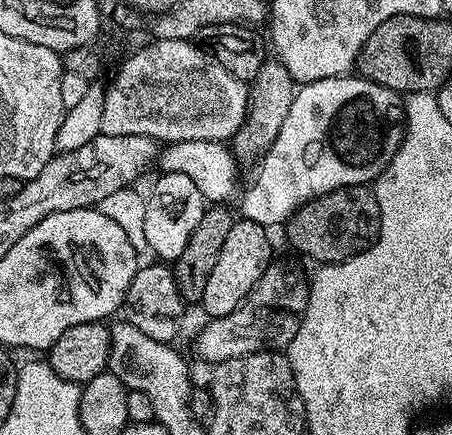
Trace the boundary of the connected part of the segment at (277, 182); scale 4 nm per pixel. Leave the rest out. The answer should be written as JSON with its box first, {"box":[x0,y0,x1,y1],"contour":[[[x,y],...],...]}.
{"box":[239,76,404,228],"contour":[[[340,76],[302,83],[296,89],[289,116],[285,116],[285,124],[281,124],[281,132],[277,132],[277,140],[273,140],[268,150],[262,151],[260,158],[263,159],[260,160],[251,183],[243,190],[243,199],[239,202],[243,209],[242,217],[259,228],[282,227],[296,210],[317,196],[343,192],[346,186],[374,183],[399,151],[404,129],[404,103],[400,95],[388,86],[358,76]]]}

